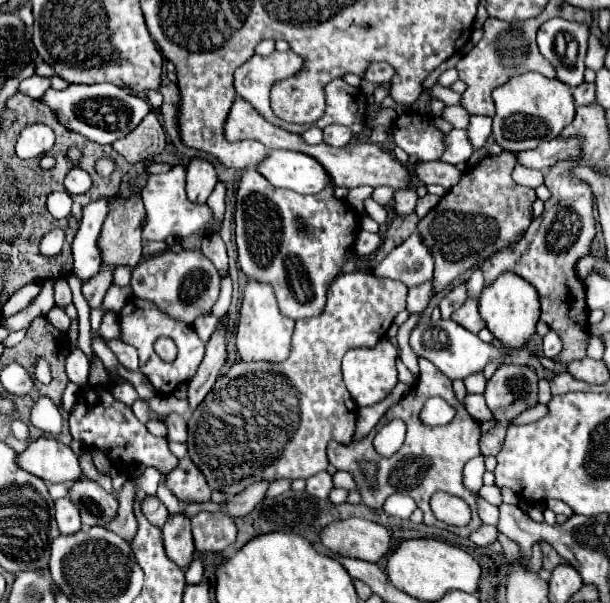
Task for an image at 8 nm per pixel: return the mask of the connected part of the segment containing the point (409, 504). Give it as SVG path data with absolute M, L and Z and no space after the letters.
M392 494L384 502L384 512L396 518L410 518L414 510L416 510L416 502L408 494Z

